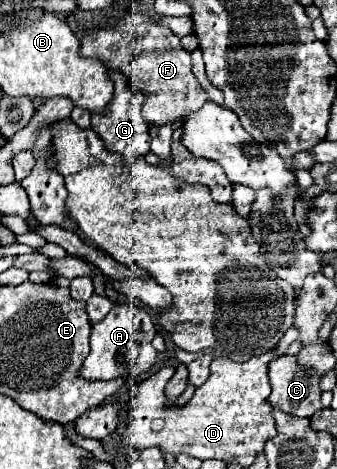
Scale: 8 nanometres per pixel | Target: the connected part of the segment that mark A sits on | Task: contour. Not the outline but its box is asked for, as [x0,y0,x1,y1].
[81,302,157,380]

